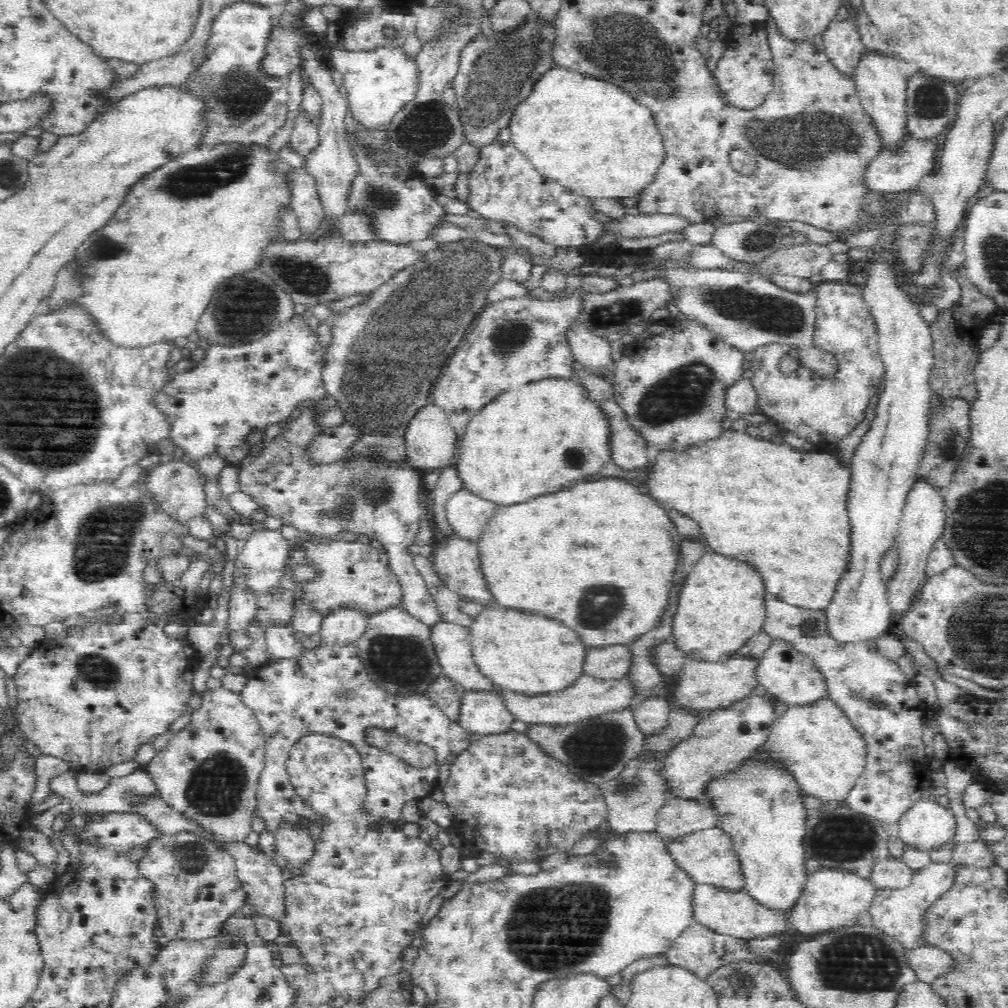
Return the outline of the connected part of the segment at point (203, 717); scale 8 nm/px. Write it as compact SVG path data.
M221 686L216 689L206 689L200 695L202 705L199 709L192 712L192 721L178 734L175 734L164 749L158 750L159 752L155 754L148 764L149 772L151 778L158 786L159 797L168 803L170 807L174 807L176 811L180 811L180 813L184 813L184 815L194 819L201 827L206 828L206 831L214 833L214 837L217 838L219 842L245 842L248 834L252 832L252 817L254 813L256 813L258 776L260 776L260 772L262 772L265 759L264 745L266 744L266 739L264 739L263 736L264 731L255 718L253 710L242 703L240 693L232 692Z

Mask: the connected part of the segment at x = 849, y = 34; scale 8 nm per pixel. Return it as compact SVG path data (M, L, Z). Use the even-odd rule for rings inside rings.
M832 19L821 35L830 61L840 72L852 77L866 51L856 22Z

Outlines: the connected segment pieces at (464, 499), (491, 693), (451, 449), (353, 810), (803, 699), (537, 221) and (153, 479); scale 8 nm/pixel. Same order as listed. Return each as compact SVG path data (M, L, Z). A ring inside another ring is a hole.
M468 488L453 492L447 500L448 522L462 539L475 541L481 535L487 520L499 506L486 500Z
M502 689L468 691L462 698L458 724L469 733L498 735L510 730L515 717L505 704Z
M430 402L421 406L406 425L403 439L408 464L415 469L441 470L455 466L458 436L445 412L439 406Z
M309 735L302 738L289 752L286 760L287 774L289 775L291 784L296 789L296 794L307 803L311 808L312 814L320 816L322 825L320 825L320 838L314 842L314 852L310 859L305 863L296 866L296 876L292 878L283 878L283 899L281 900L282 915L277 918L279 926L279 935L290 940L289 946L294 946L300 950L304 964L316 974L324 974L330 977L332 987L340 996L346 996L348 1000L354 1003L365 1002L366 996L370 992L374 992L376 988L380 988L380 980L392 974L398 974L405 967L403 953L407 947L410 947L414 940L414 932L416 932L418 921L428 912L430 902L434 896L438 896L445 888L444 871L440 863L440 853L432 850L424 840L419 837L407 836L401 827L396 827L392 821L380 818L374 813L370 813L366 808L367 783L365 780L366 772L361 764L361 756L349 743L339 739L334 739L325 735ZM352 868L364 868L360 872L334 872L334 870L352 870Z
M785 640L770 641L770 646L759 654L753 675L758 685L788 707L812 704L827 696L824 675L813 665L809 657L798 652Z
M492 142L483 145L476 165L469 172L468 204L480 216L502 224L514 225L526 234L540 233L550 244L562 248L594 246L597 239L604 235L602 223L595 217L592 199L568 192L561 184L542 176L527 160L526 157L512 144Z
M186 457L163 463L158 462L148 471L145 482L150 492L154 492L154 499L158 499L158 503L170 515L176 515L186 522L191 518L204 516L208 505L206 491L204 490L206 475L202 475L198 467Z

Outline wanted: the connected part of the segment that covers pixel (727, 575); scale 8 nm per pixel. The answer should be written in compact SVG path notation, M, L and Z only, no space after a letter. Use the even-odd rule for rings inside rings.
M712 550L706 551L686 576L686 582L680 592L679 607L674 616L673 635L676 646L688 658L696 660L717 661L729 658L735 650L742 648L751 636L761 631L766 614L764 596L766 596L764 580L756 568L752 568L742 560L728 558Z

